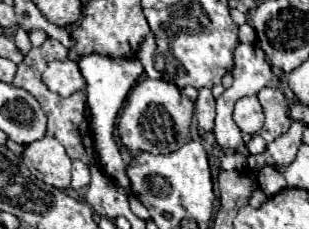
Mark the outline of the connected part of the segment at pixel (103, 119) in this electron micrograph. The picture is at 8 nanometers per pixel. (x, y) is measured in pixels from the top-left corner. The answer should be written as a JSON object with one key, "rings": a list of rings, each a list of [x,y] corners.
{"rings":[[[89,54],[79,60],[79,68],[81,68],[81,74],[87,82],[89,122],[91,122],[91,132],[93,132],[93,140],[95,140],[95,154],[97,154],[99,166],[115,184],[119,184],[125,190],[131,190],[131,182],[127,178],[127,166],[123,164],[117,142],[113,140],[113,130],[115,130],[115,118],[123,106],[125,96],[129,94],[131,86],[137,82],[137,78],[143,74],[141,62],[137,58]]]}

